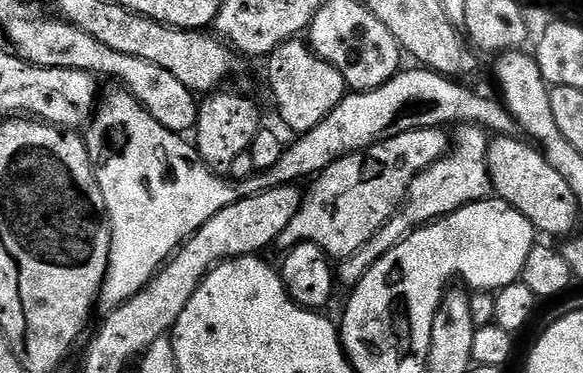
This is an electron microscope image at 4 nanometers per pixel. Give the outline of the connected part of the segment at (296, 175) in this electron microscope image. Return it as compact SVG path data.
M429 67L400 70L391 80L381 87L368 92L350 92L341 103L322 120L317 127L295 139L295 143L284 148L281 159L272 168L258 170L255 175L245 180L237 180L229 175L220 175L210 169L199 157L199 150L186 136L172 131L166 125L157 123L153 115L138 99L122 87L115 87L112 93L104 92L97 108L85 129L85 140L89 159L95 168L97 183L101 187L101 195L105 199L107 219L111 223L111 250L107 273L103 276L103 288L97 302L98 308L110 311L118 308L137 295L152 278L159 273L161 266L175 253L187 238L217 211L232 205L234 201L252 197L261 191L272 190L273 187L296 184L301 177L315 177L327 169L337 159L345 155L363 152L377 144L387 136L395 136L413 129L439 129L441 125L453 122L457 124L480 125L484 129L500 136L516 136L520 132L519 125L500 100L481 97L467 88L451 81L446 74Z

